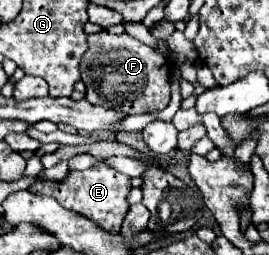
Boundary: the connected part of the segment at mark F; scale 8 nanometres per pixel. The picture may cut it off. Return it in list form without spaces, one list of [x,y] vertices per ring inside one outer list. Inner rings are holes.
[[[107,30],[89,34],[89,50],[81,56],[79,70],[81,82],[87,86],[85,98],[109,110],[123,114],[161,112],[171,100],[171,62],[167,56],[157,54],[147,44],[131,38],[127,32],[121,36],[109,34]]]

